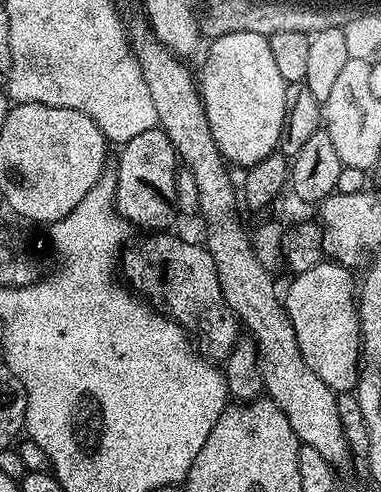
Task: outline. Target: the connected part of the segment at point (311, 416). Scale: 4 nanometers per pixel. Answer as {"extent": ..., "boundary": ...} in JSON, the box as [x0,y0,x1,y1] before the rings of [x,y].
{"extent":[131,24,351,468],"boundary":[[[142,24],[134,30],[132,27],[131,45],[151,91],[160,128],[167,132],[167,140],[171,140],[177,149],[177,157],[184,169],[189,170],[191,176],[195,176],[195,184],[199,184],[199,214],[205,217],[206,238],[203,242],[218,269],[226,304],[240,319],[240,325],[253,333],[250,335],[257,344],[257,362],[265,382],[264,393],[280,408],[283,416],[287,416],[287,424],[291,424],[296,432],[298,442],[313,446],[323,460],[341,468],[345,461],[350,461],[351,455],[343,436],[343,424],[339,422],[337,394],[323,384],[311,368],[307,368],[307,360],[303,360],[303,352],[299,352],[299,340],[295,340],[295,324],[291,324],[282,295],[279,290],[277,294],[277,286],[273,283],[274,275],[259,262],[250,231],[245,231],[237,215],[239,190],[233,187],[230,167],[215,144],[198,81],[184,66],[186,63],[169,51],[148,25]]]}

